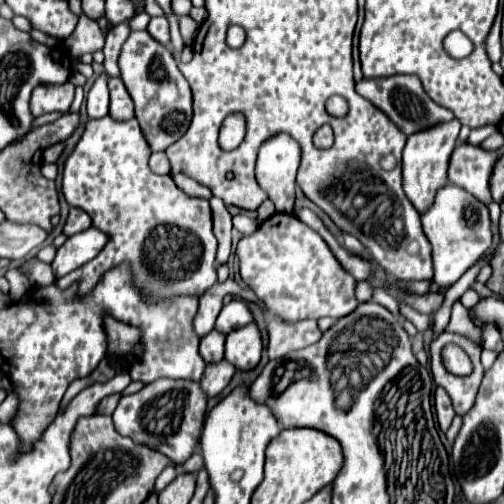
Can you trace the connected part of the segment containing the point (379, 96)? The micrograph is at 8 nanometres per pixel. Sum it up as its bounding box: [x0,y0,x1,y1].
[357,75,455,135]

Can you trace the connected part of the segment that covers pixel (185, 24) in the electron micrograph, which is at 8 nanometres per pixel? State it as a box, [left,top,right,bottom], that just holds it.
[179,15,199,45]

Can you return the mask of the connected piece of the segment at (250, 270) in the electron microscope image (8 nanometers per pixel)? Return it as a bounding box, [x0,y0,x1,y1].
[237,213,357,321]

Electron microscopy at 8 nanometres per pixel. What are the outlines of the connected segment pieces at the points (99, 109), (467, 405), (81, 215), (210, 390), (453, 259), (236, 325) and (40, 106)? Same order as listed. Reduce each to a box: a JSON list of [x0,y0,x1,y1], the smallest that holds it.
[[87,73,109,117],[429,331,483,415],[63,209,91,237],[199,359,235,397],[421,187,493,289],[215,299,253,335],[31,83,75,115]]

